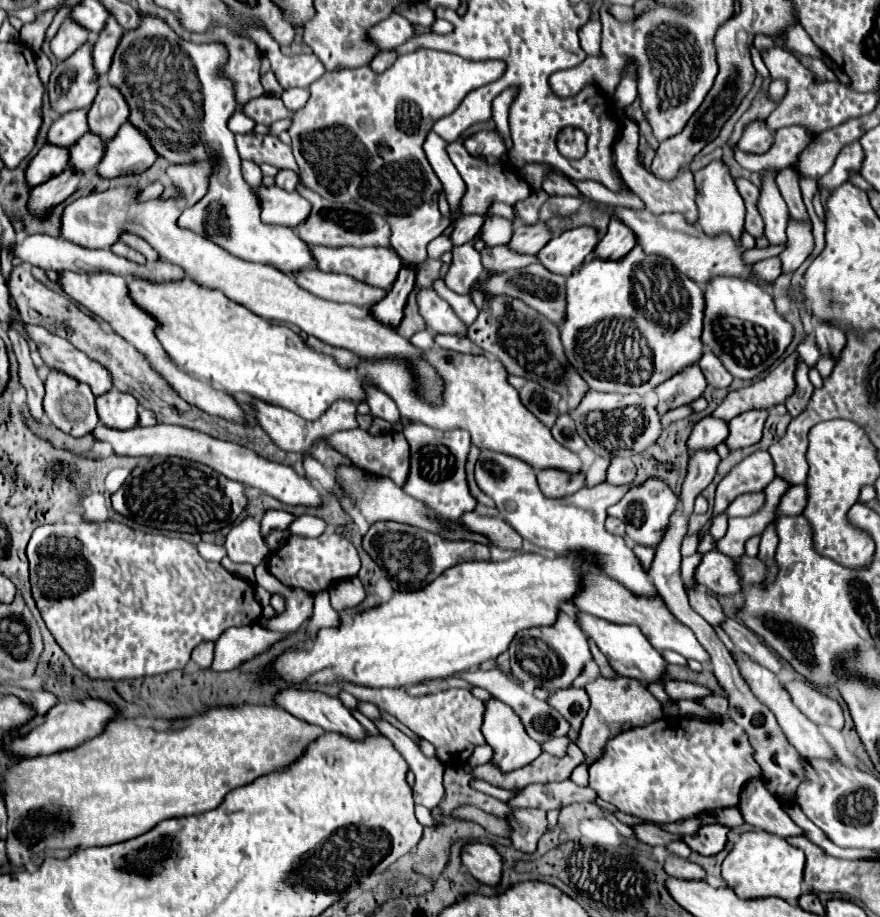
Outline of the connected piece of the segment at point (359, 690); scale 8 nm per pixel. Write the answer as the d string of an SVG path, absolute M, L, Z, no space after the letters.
M342 683L342 687L357 700L376 705L394 716L416 735L432 743L436 749L436 755L444 757L446 765L460 765L460 757L462 757L462 763L466 763L466 759L472 755L474 747L486 743L480 733L484 701L474 697L470 693L470 689L446 689L446 691L436 691L436 693L428 693L422 697L410 697L410 695L406 695L404 687L380 689L351 683Z

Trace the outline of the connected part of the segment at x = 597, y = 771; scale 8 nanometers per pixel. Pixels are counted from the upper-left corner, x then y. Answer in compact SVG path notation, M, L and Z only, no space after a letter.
M662 717L650 725L632 727L604 745L604 755L588 767L588 773L590 787L600 799L654 823L682 821L708 809L734 807L742 785L752 777L762 777L748 733L730 717L710 721Z

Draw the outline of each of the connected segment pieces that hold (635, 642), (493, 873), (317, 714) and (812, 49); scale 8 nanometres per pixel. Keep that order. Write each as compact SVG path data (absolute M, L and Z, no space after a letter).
M580 611L576 613L576 621L578 621L580 629L584 629L586 637L590 637L598 645L598 649L606 655L608 663L612 665L612 669L618 675L634 677L640 683L652 683L662 675L662 671L666 667L662 655L652 645L648 645L648 639L640 633L640 629L636 629L636 625L612 625L600 617L592 617L592 615L580 613Z
M474 841L462 847L460 851L462 863L468 867L468 871L486 885L496 885L500 881L502 873L502 857L496 853L492 845Z
M286 689L276 697L276 703L304 721L320 725L328 733L340 733L356 741L368 735L338 697L330 697L320 691Z
M799 22L790 27L790 33L787 33L786 49L794 51L798 55L804 55L804 57L816 57L816 59L826 57L820 49L816 49L814 41L808 39L808 33L804 33L804 29Z

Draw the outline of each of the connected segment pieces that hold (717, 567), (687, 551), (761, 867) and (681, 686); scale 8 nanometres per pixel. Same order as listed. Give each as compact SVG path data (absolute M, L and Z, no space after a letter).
M710 551L696 567L696 581L714 593L730 595L740 591L740 577L736 573L734 561L730 561L720 551Z
M687 535L684 537L681 545L681 555L690 556L696 553L698 546L698 535Z
M758 829L744 831L734 843L732 851L722 863L722 877L742 899L756 897L782 897L798 899L802 895L802 871L804 871L804 853L786 843L786 839L776 837L774 833L764 833Z
M666 681L664 689L668 693L668 697L672 701L680 701L680 699L702 699L706 695L710 695L712 691L696 685L696 683L686 683L686 681Z

